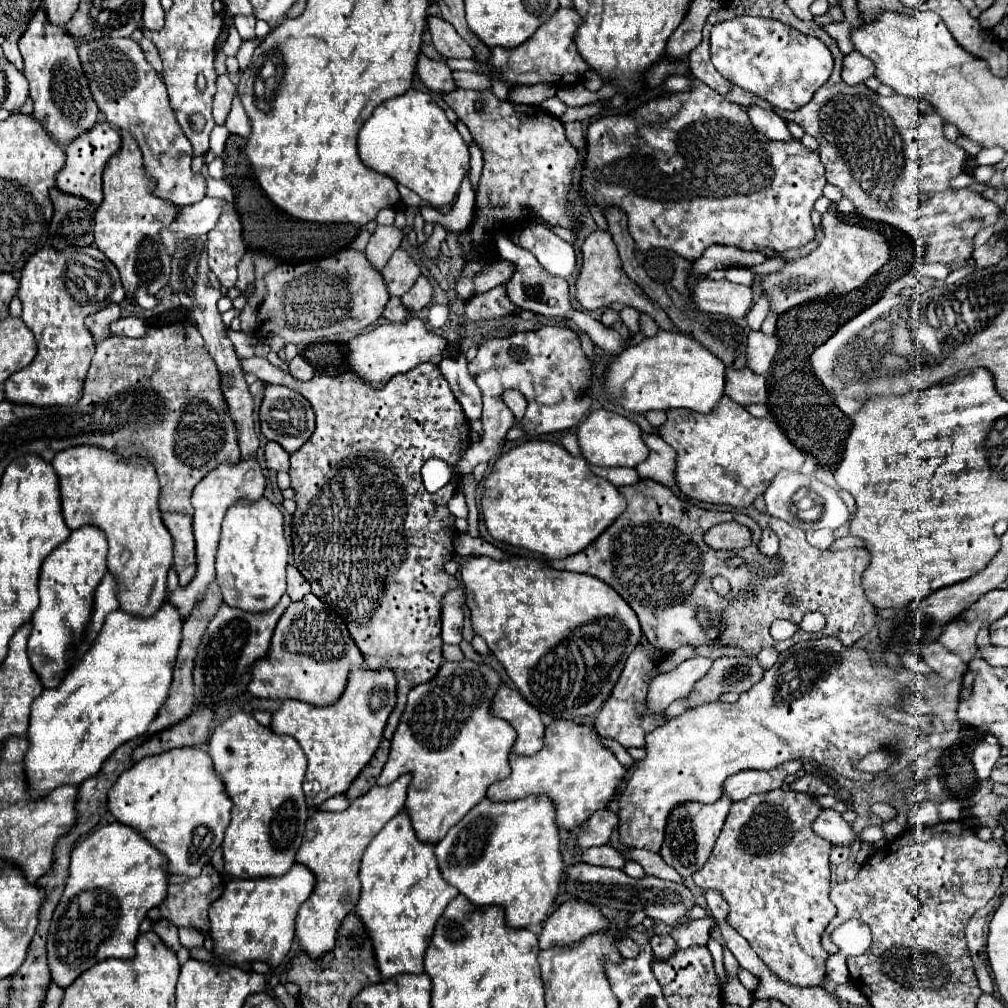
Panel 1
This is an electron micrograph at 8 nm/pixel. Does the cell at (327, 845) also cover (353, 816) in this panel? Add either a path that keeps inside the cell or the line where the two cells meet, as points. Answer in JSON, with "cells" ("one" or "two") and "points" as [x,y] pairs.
{"cells":"one","points":[[344,834]]}

